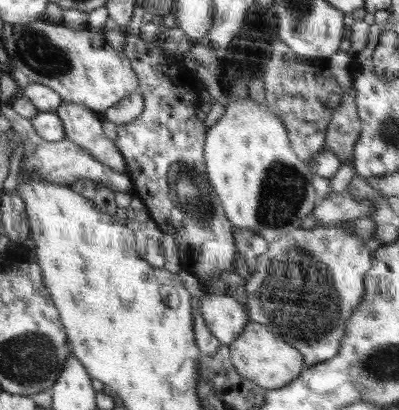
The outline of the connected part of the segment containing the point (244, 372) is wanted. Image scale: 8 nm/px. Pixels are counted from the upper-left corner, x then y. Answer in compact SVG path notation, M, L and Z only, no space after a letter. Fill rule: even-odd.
M249 321L229 345L230 357L235 371L249 381L267 390L279 389L291 383L305 368L301 353L280 337L267 325Z

